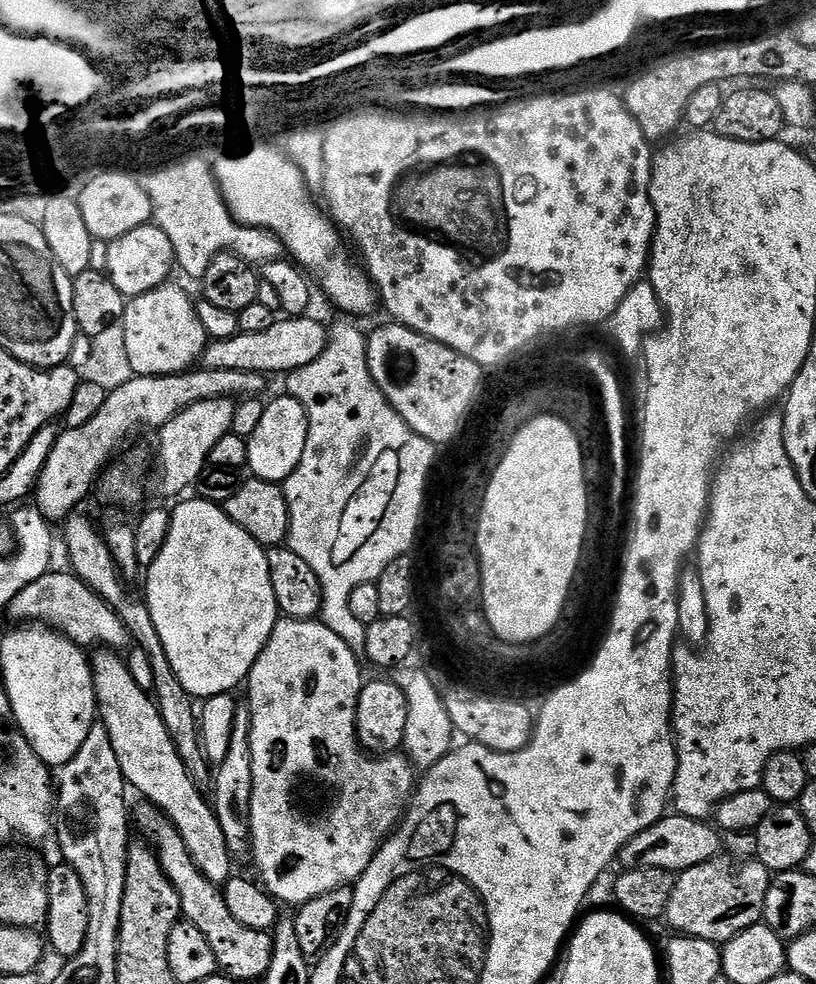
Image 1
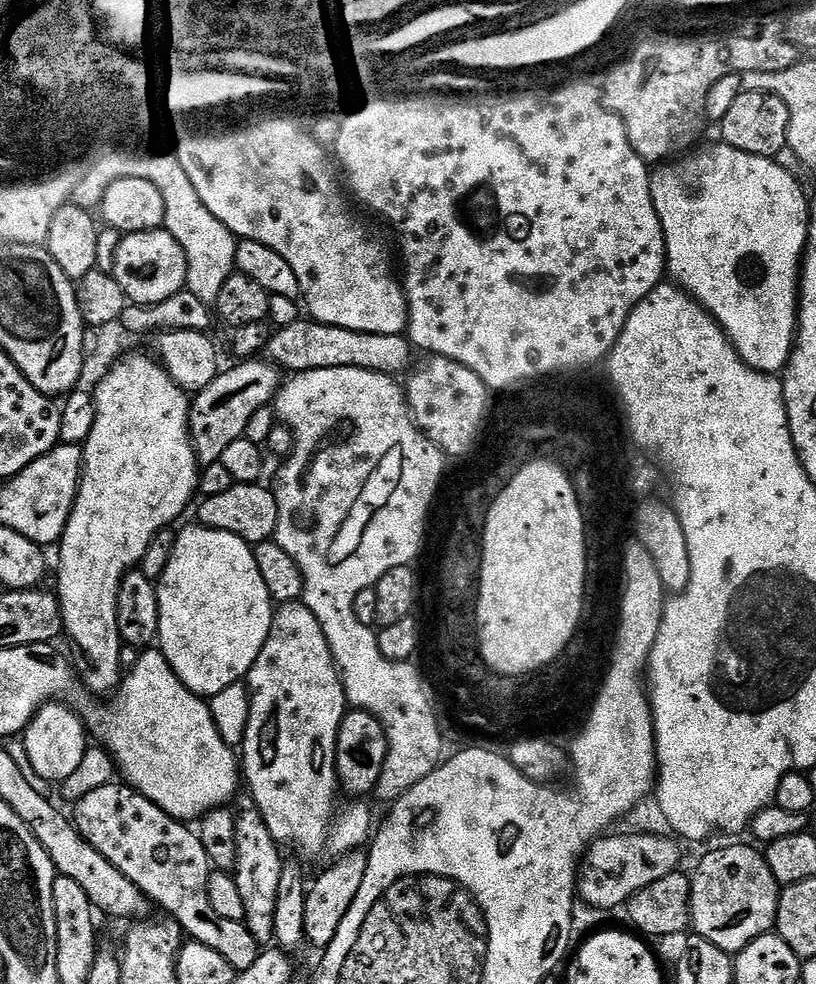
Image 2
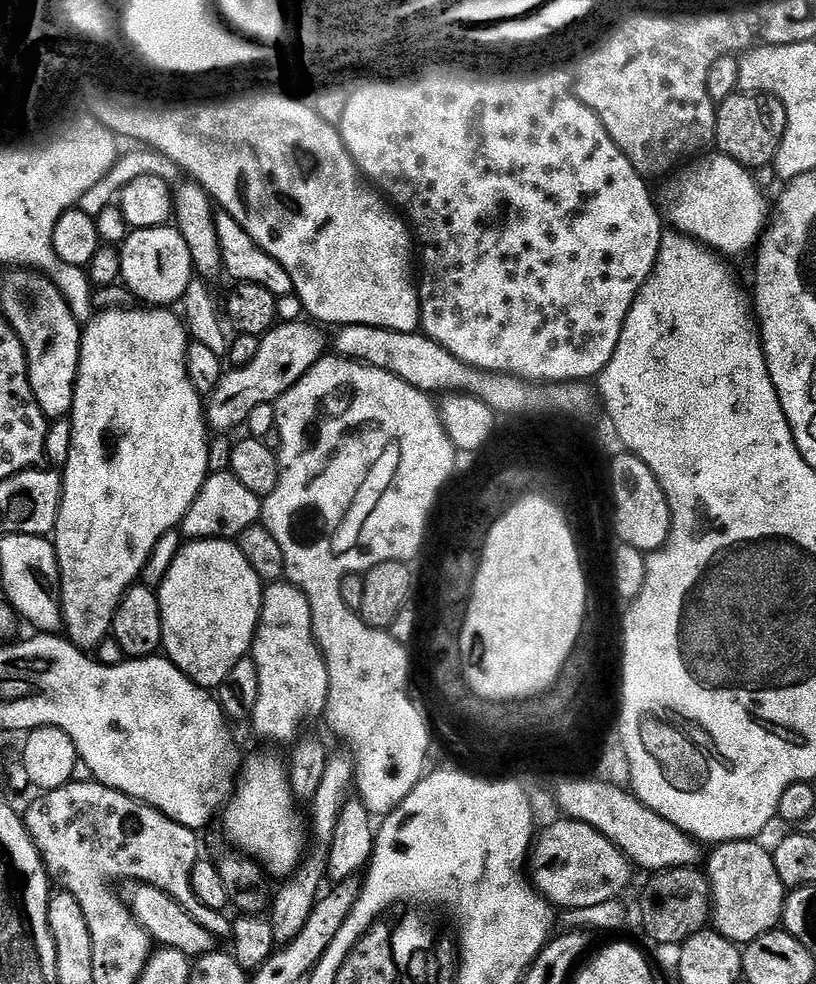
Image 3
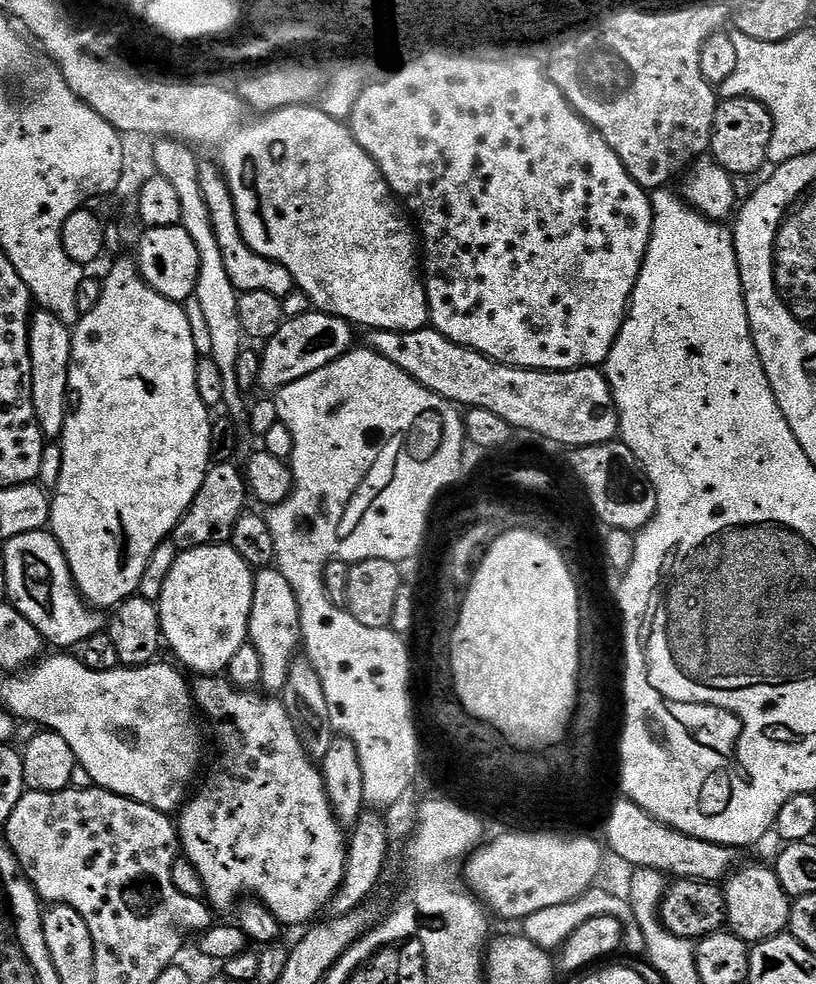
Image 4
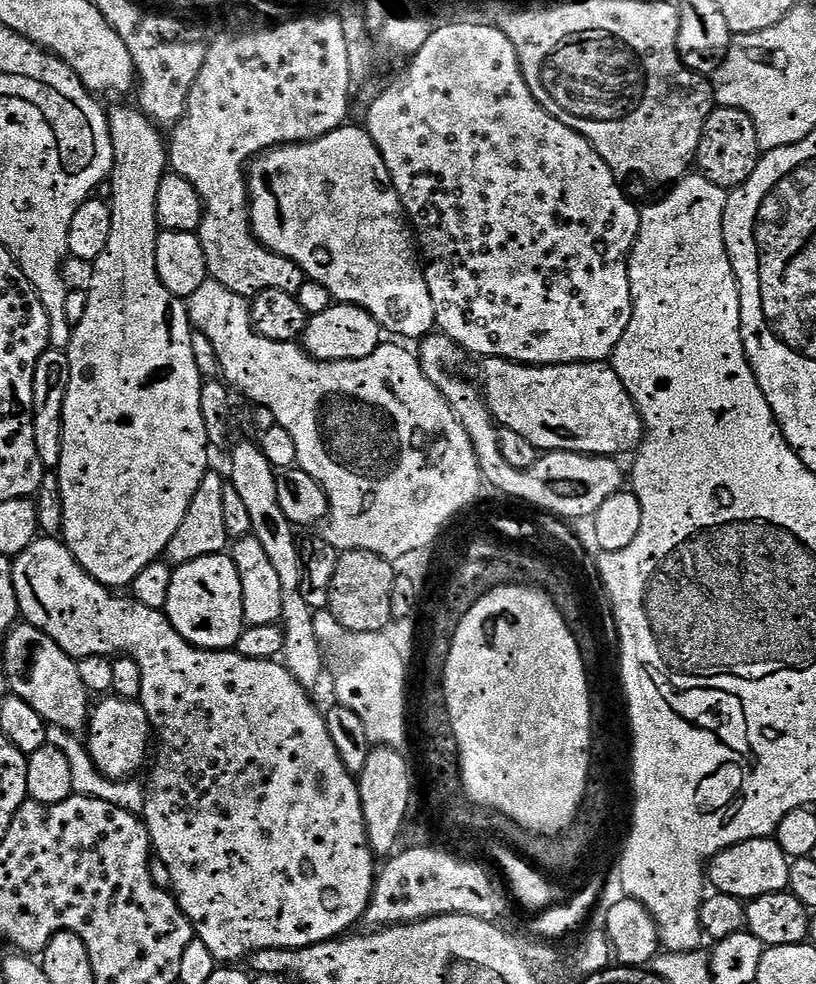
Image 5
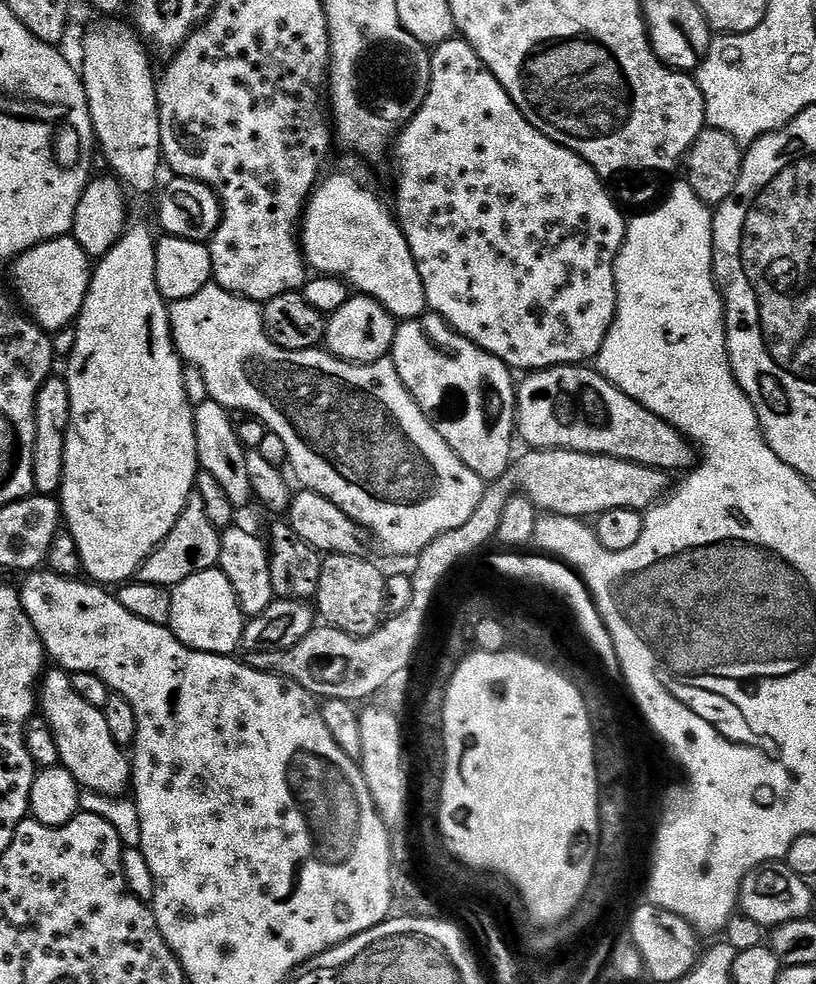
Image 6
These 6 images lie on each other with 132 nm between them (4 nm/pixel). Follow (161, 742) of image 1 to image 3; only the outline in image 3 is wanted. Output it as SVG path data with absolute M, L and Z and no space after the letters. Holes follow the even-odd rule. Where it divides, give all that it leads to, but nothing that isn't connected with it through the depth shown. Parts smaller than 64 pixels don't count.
M144 306L127 308L109 308L100 310L92 319L83 325L80 337L80 365L76 371L76 393L72 395L72 441L70 442L69 458L62 465L62 499L60 513L56 519L54 547L56 561L60 567L60 610L64 614L63 631L75 648L93 650L104 639L109 639L112 620L116 608L127 594L128 589L141 579L146 562L162 534L179 529L184 520L186 510L198 498L205 480L210 475L208 468L208 436L210 429L206 423L206 408L196 387L190 382L188 373L188 346L190 343L189 329L185 321L178 315L167 316L164 310L149 310Z

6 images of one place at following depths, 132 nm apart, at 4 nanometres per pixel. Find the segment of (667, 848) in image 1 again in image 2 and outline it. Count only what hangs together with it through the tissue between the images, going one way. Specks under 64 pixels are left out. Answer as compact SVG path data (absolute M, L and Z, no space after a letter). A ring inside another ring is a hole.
M628 832L625 836L604 834L587 845L578 865L576 887L579 899L596 908L616 908L628 902L640 888L654 883L680 864L680 848L671 835L655 836L652 832Z

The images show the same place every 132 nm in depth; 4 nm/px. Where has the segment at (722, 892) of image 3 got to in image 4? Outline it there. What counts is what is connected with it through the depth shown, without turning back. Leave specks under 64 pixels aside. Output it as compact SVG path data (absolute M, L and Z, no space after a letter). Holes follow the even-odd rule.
M764 864L737 867L723 881L722 889L728 911L727 927L747 945L755 946L789 931L788 919L792 913L792 900L788 892L782 890L782 882L778 882L775 871L769 865L768 868Z

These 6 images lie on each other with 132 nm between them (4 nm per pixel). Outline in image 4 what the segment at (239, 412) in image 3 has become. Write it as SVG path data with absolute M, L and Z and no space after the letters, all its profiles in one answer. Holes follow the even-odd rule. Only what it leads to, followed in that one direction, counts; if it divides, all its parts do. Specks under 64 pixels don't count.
M310 310L293 320L285 319L277 333L263 345L264 357L260 360L261 386L279 390L324 366L330 366L334 358L342 358L342 354L353 347L352 332L353 325L347 320L319 310Z

